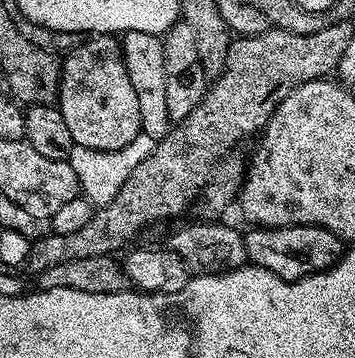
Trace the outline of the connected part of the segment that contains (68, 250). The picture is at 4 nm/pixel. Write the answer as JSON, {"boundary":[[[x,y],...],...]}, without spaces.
{"boundary":[[[268,29],[259,35],[232,38],[231,48],[225,57],[225,69],[219,74],[218,79],[208,86],[197,109],[193,109],[189,117],[178,120],[168,130],[167,136],[156,142],[153,153],[149,153],[149,157],[145,157],[145,161],[141,161],[141,165],[137,165],[137,169],[133,169],[133,173],[125,177],[125,185],[117,189],[117,197],[113,197],[113,201],[96,209],[93,217],[89,217],[89,222],[82,229],[77,229],[77,233],[48,233],[38,236],[32,242],[35,244],[27,251],[28,269],[32,273],[38,273],[53,269],[53,265],[62,265],[64,261],[78,261],[80,257],[115,255],[119,250],[122,252],[128,246],[126,243],[134,235],[141,234],[146,227],[181,214],[194,201],[195,194],[198,191],[200,194],[206,188],[212,178],[211,170],[214,169],[215,162],[217,167],[220,160],[231,153],[226,151],[233,150],[242,139],[247,139],[250,135],[258,136],[271,120],[277,104],[285,101],[285,97],[289,97],[293,89],[328,74],[327,66],[330,63],[332,66],[337,59],[335,34],[334,30],[298,35],[278,29]]]}

